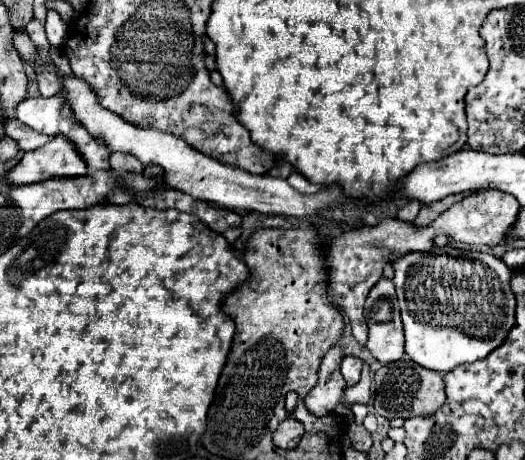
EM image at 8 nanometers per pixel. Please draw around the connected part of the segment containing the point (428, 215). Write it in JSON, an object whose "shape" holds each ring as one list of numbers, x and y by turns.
{"shape":[[460,193,460,195,450,195,450,197,446,197,446,199,442,199,442,201,438,201,438,203,430,203,430,205,422,205,422,209,420,209,420,213,418,213,418,217,412,221,412,225,414,227,426,227,426,225,430,225,440,213,444,213,452,203,456,203,458,199,462,199,462,197,466,197,466,195,470,195,470,193]]}

